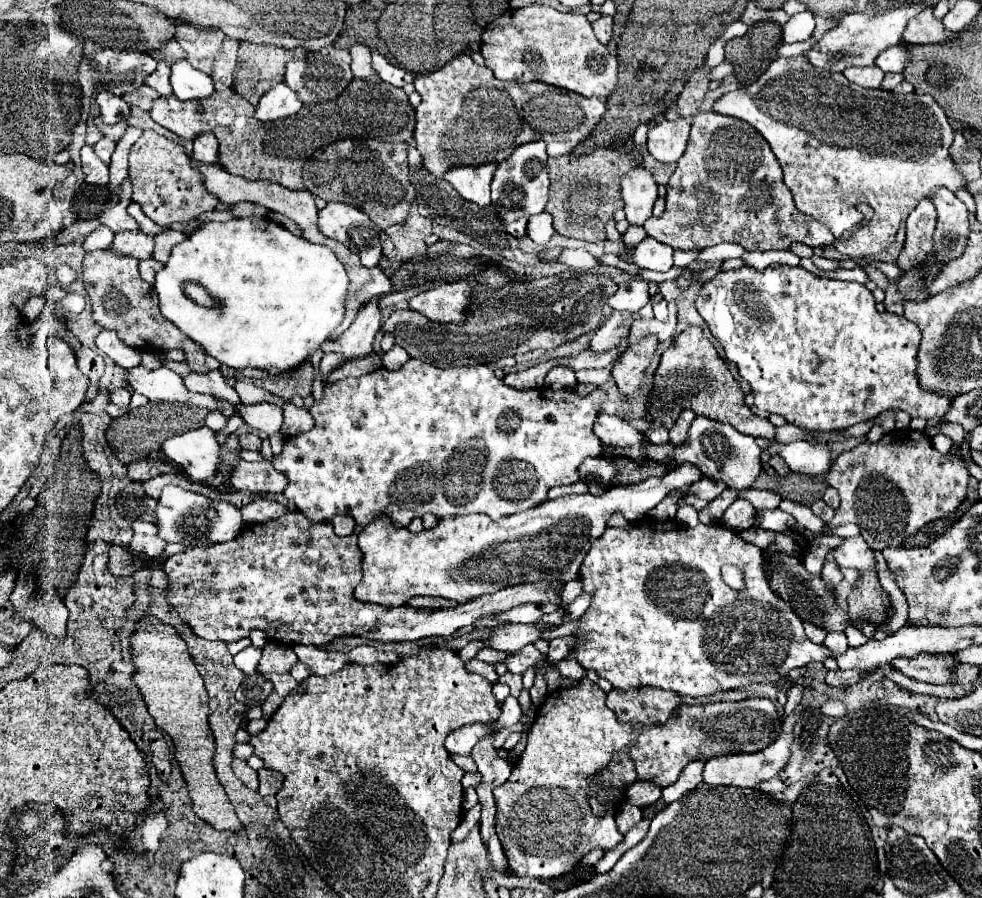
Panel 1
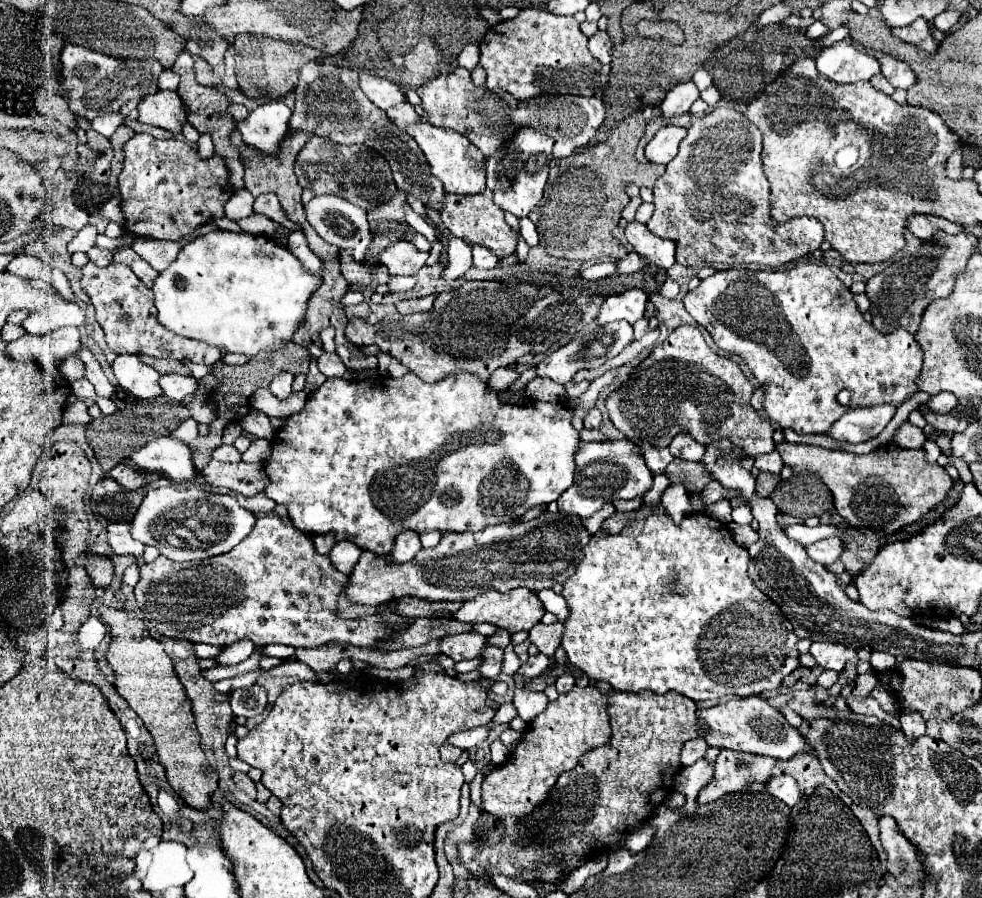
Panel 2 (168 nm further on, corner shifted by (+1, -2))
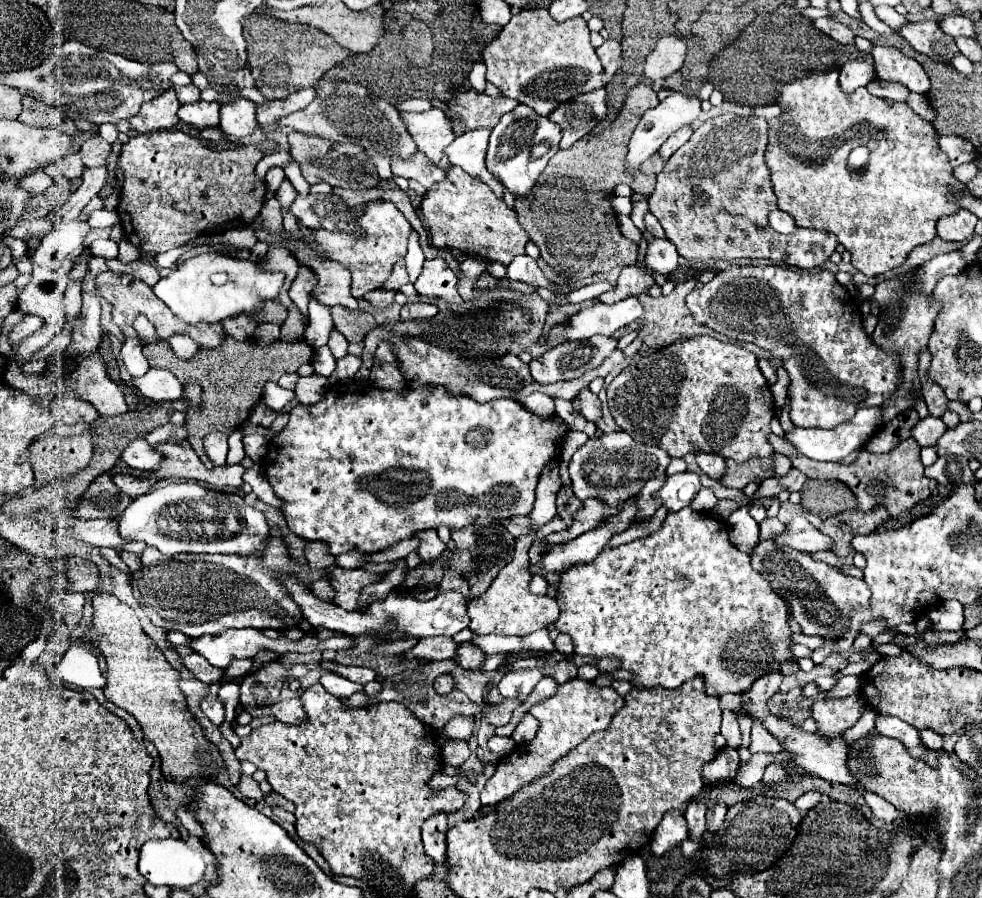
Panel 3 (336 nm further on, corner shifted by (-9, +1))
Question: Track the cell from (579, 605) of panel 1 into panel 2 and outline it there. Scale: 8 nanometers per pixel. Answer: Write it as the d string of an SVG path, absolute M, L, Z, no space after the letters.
M540 590L540 592L536 592L536 596L542 600L542 604L544 604L544 608L548 612L552 612L552 614L558 616L560 622L564 622L568 618L570 612L568 612L566 600L560 594L556 594L554 590Z

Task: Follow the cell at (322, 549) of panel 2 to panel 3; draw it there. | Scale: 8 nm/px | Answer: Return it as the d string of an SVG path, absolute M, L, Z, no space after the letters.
M306 541L306 561L310 567L322 569L322 567L330 567L334 563L334 555L330 553L328 545L324 541Z

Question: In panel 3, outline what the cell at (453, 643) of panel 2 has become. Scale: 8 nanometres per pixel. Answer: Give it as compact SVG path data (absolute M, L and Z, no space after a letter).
M428 637L420 639L406 657L412 659L454 659L458 653L460 643L456 643L452 637Z

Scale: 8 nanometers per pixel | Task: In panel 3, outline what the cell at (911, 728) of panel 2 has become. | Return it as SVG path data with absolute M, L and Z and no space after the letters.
M920 731L920 737L922 737L922 743L930 749L940 749L942 747L942 737L934 731Z

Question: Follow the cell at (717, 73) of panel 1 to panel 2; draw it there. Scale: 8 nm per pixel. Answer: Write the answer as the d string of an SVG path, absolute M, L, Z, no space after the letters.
M694 82L678 84L672 88L666 98L656 106L660 110L660 118L678 118L690 110L690 106L698 100L700 92L694 86Z

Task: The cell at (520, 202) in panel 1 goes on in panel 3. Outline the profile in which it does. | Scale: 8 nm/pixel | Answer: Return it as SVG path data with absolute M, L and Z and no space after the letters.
M518 105L514 111L506 113L500 123L492 129L490 147L486 155L486 167L508 187L514 197L528 195L550 157L558 151L558 143L562 139L562 131L548 117L538 115L528 105Z

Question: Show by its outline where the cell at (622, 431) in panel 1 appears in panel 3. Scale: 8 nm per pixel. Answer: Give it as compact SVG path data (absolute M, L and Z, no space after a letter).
M584 387L580 391L580 405L582 405L582 415L588 419L588 421L598 421L602 417L602 403L598 399L596 393L588 391L588 387Z

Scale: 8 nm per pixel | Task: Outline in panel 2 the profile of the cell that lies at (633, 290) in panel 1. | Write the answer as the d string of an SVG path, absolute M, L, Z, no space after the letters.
M632 288L616 296L608 296L604 304L600 306L600 312L596 316L596 324L604 326L614 320L626 320L634 324L638 318L644 316L644 306L646 306L648 294L644 290Z

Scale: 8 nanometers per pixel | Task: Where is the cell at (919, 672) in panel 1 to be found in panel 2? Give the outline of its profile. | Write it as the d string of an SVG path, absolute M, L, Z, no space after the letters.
M872 650L870 652L870 666L878 672L892 672L898 668L898 662L894 660L892 654L886 654L886 652L878 652L878 650Z

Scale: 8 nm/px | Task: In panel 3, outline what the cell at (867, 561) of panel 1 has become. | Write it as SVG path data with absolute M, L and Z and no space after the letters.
M802 515L800 517L794 517L782 535L774 537L778 543L784 543L784 545L790 545L790 547L796 547L800 551L806 551L806 553L816 553L816 551L830 551L834 547L834 539L830 539L828 535L824 535L822 531L818 531L816 527L812 527L808 523L808 519L804 519Z

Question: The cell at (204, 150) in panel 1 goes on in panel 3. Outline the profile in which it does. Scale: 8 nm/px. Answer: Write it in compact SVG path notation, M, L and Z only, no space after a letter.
M196 101L190 105L182 105L178 109L178 117L196 127L196 129L208 129L208 127L218 127L220 123L220 103L206 103L206 101Z

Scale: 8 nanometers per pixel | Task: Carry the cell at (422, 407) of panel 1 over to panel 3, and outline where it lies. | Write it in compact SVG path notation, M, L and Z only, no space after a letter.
M350 381L344 385L332 385L328 393L314 405L296 405L290 411L290 421L282 429L280 435L268 441L268 453L262 461L262 467L266 471L266 479L270 481L274 493L286 503L282 507L288 527L308 541L324 541L330 547L332 555L340 555L352 549L360 549L364 553L376 553L384 551L386 547L398 543L400 539L408 539L414 531L424 529L438 529L440 525L448 529L462 529L472 525L476 519L488 519L488 521L502 521L516 515L528 515L536 501L536 485L540 481L542 471L552 463L552 459L560 459L562 451L562 439L570 431L570 425L566 425L558 415L552 417L538 417L530 411L526 411L518 401L514 399L494 399L490 403L478 403L468 395L452 395L448 389L442 387L430 387L422 385L416 389L402 389L402 391L388 391L378 389L368 383Z

